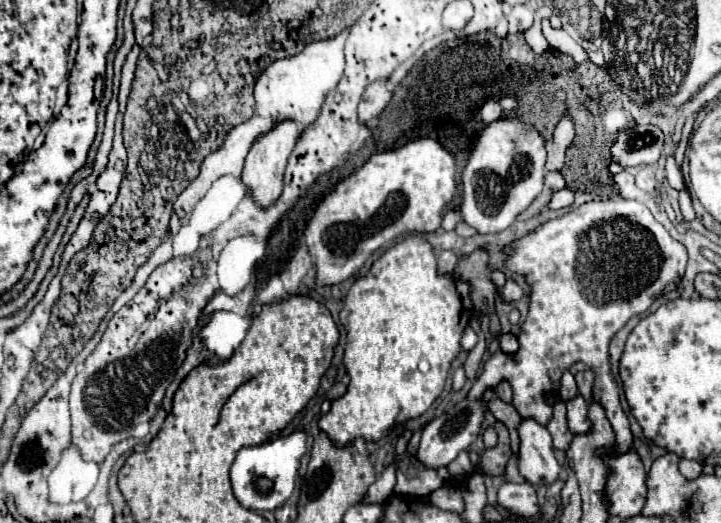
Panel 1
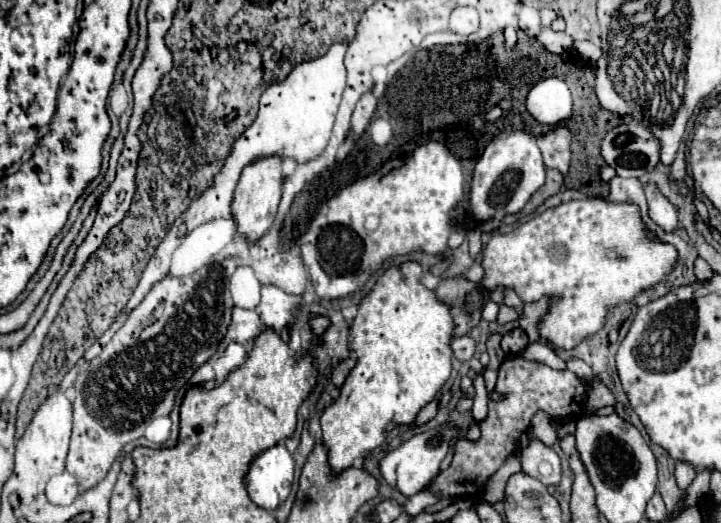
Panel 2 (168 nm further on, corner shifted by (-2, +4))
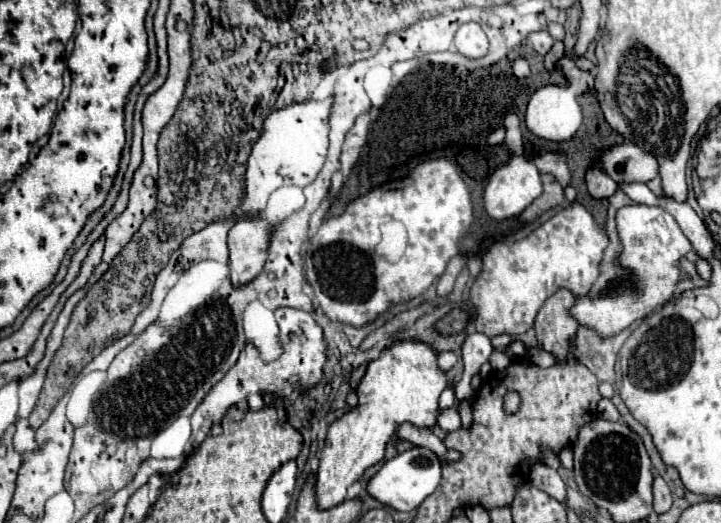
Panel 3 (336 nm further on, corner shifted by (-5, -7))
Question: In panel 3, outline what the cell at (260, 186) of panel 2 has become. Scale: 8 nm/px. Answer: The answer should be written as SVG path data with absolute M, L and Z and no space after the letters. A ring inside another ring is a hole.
M241 217L233 229L229 231L229 271L231 271L231 283L233 287L243 287L251 283L263 269L269 249L269 227L265 219L249 221L247 217Z

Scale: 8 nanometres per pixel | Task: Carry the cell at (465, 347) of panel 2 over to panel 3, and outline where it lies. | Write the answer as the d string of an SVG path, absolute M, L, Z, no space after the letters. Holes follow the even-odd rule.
M451 351L439 353L439 355L437 355L437 363L439 363L439 369L441 369L441 371L449 371L449 369L457 363L457 355L451 353Z

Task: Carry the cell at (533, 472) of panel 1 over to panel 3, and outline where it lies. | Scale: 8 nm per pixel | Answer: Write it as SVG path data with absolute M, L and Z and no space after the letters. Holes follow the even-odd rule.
M535 463L531 467L531 485L545 491L547 495L551 495L553 499L557 499L559 503L563 503L567 499L567 487L563 483L563 479L559 477L559 473L551 467L547 467L545 463Z

